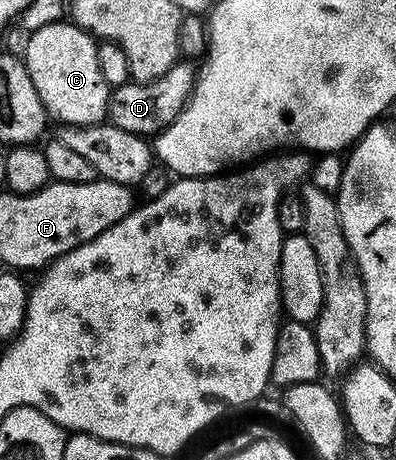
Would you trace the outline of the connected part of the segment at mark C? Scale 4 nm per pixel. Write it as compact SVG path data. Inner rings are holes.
M61 20L29 31L24 63L47 115L58 124L93 126L107 117L111 87L100 76L98 47L86 31Z

